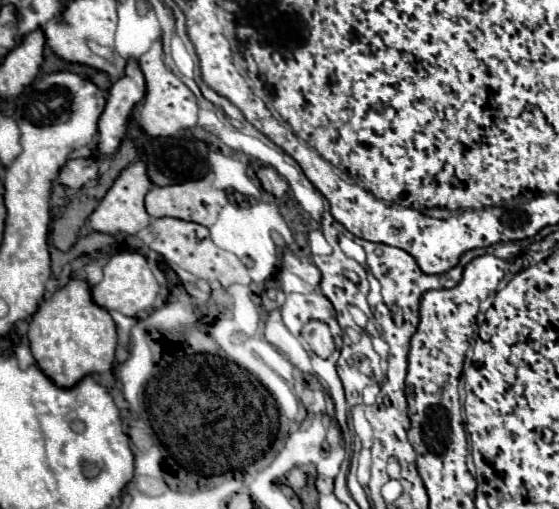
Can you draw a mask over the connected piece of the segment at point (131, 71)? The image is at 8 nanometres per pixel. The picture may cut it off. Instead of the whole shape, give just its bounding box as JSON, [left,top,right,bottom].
[95,58,145,158]

